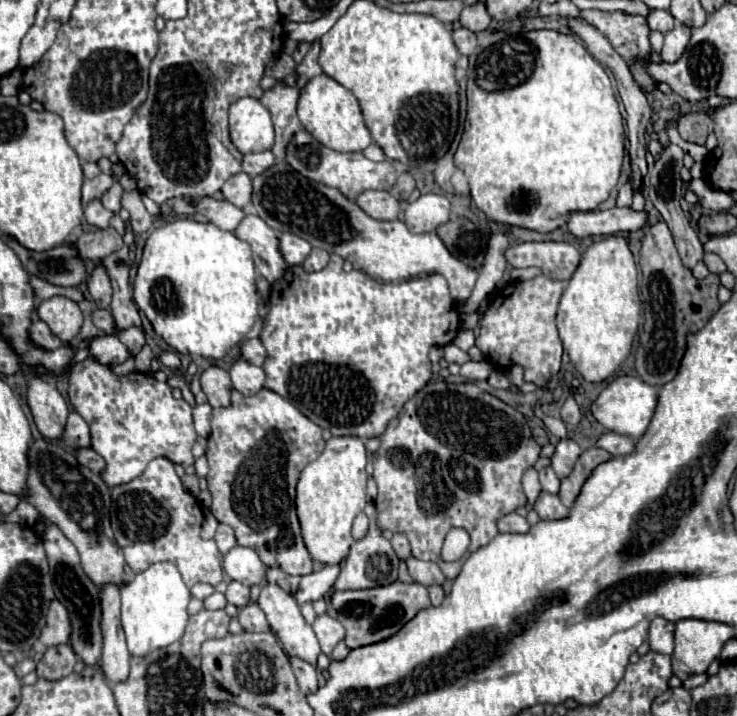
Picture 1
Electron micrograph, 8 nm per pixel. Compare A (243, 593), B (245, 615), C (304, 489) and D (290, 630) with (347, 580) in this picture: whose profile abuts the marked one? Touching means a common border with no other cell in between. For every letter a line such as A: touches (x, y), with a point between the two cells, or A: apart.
A: apart
B: apart
C: touches (347, 555)
D: apart

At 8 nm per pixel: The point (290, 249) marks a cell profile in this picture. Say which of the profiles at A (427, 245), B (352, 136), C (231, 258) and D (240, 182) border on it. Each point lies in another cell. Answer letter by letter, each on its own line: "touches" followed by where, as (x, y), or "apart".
A: touches (299, 237)
B: apart
C: apart
D: apart

